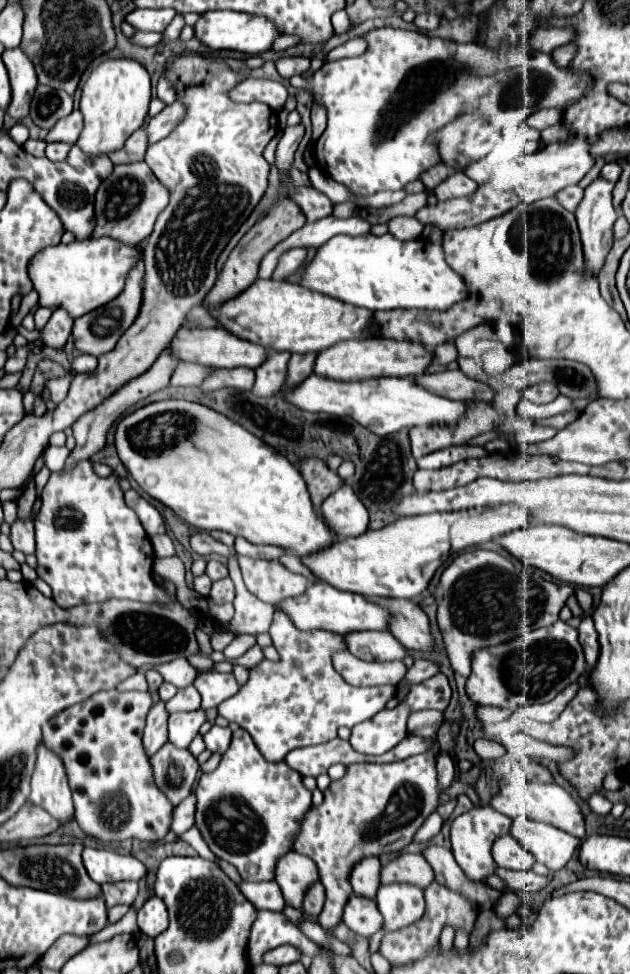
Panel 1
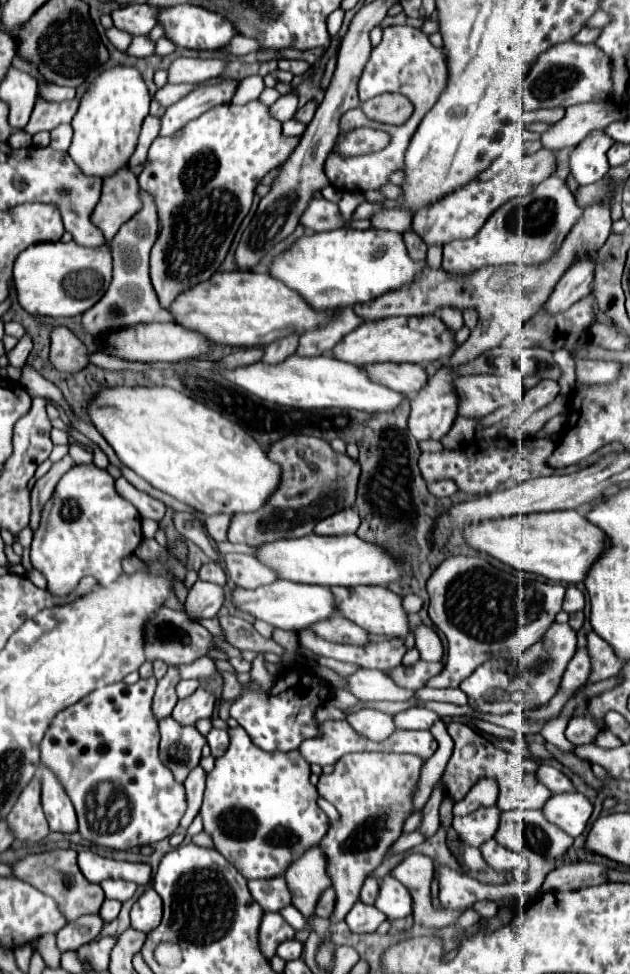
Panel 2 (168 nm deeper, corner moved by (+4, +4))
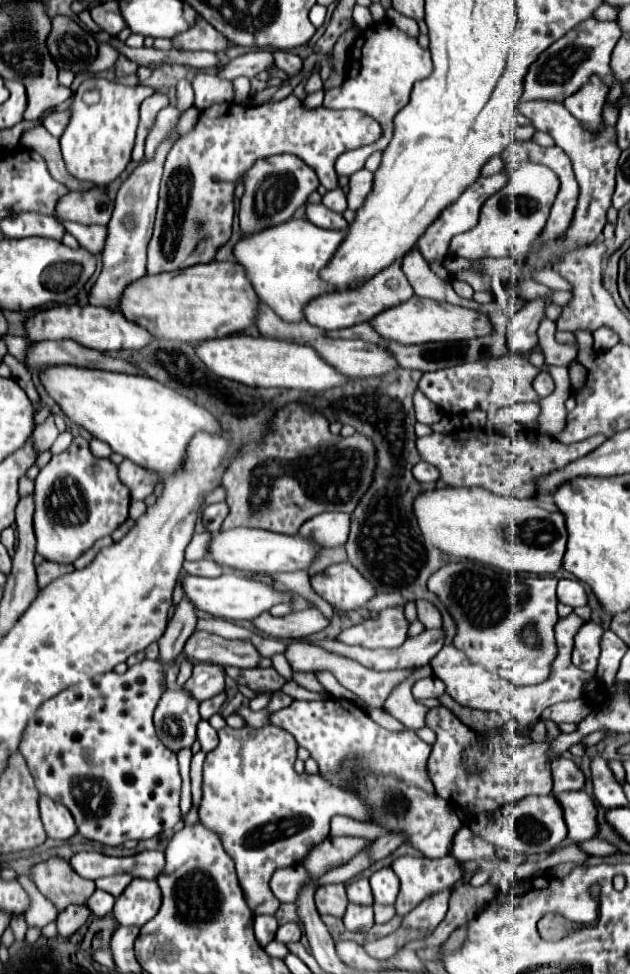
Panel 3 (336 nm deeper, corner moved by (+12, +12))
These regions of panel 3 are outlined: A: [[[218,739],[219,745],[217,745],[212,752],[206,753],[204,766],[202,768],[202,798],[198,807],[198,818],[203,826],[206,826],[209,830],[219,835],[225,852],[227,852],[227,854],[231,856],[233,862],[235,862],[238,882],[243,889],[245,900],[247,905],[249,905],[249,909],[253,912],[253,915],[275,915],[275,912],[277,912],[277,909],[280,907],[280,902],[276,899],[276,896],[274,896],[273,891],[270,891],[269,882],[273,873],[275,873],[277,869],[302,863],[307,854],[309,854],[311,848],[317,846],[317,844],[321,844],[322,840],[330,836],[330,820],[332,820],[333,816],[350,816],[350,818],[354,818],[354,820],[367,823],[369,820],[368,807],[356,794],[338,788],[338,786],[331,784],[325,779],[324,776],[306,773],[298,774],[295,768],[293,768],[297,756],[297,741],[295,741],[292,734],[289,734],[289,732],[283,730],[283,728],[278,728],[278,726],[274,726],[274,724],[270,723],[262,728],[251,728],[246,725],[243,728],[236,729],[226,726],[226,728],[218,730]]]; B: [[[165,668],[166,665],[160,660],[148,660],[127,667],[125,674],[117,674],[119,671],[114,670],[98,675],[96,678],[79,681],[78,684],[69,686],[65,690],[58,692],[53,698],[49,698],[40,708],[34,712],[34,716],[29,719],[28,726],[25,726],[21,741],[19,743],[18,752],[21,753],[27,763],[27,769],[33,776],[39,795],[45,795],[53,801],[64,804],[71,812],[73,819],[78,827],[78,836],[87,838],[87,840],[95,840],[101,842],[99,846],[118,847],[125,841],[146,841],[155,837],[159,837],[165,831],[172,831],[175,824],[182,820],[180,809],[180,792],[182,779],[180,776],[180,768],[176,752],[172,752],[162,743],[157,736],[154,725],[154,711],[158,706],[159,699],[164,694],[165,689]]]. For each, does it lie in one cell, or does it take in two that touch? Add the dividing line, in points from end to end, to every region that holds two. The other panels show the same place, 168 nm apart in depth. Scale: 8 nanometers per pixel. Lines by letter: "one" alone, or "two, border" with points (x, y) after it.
A: one
B: one

